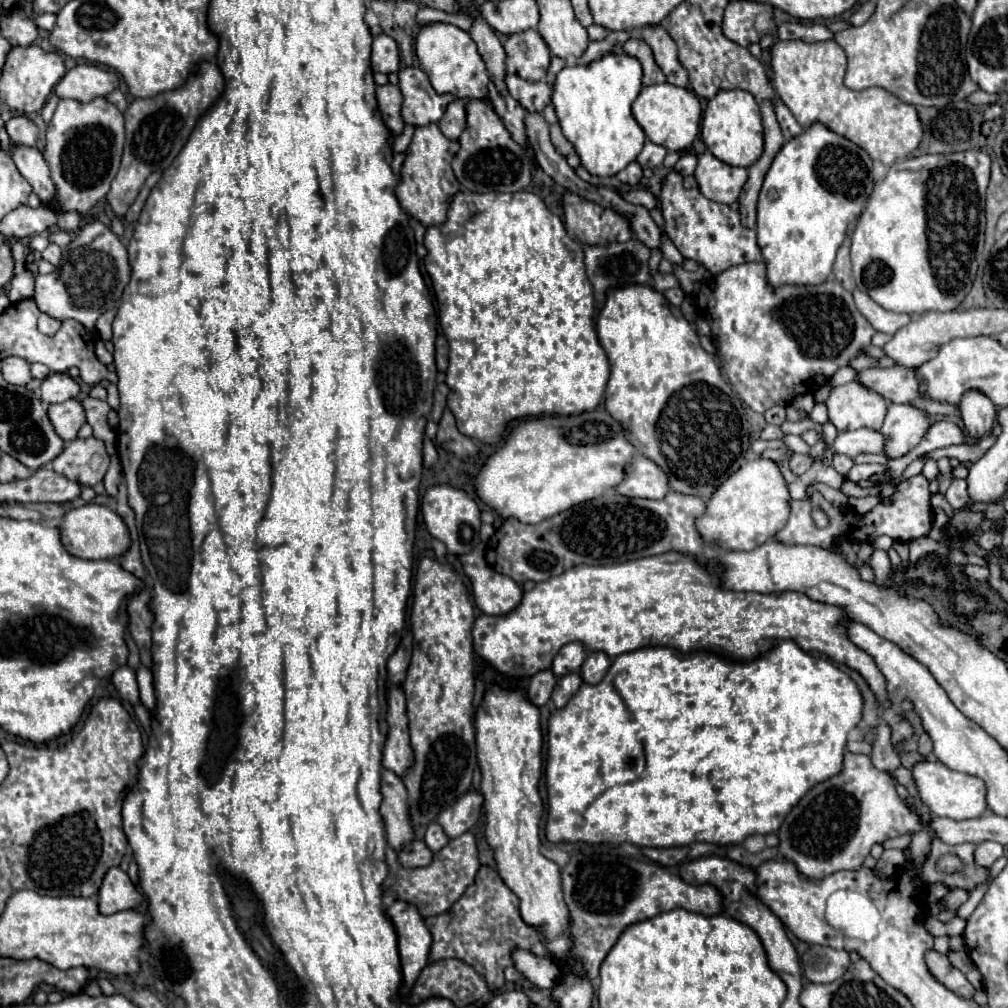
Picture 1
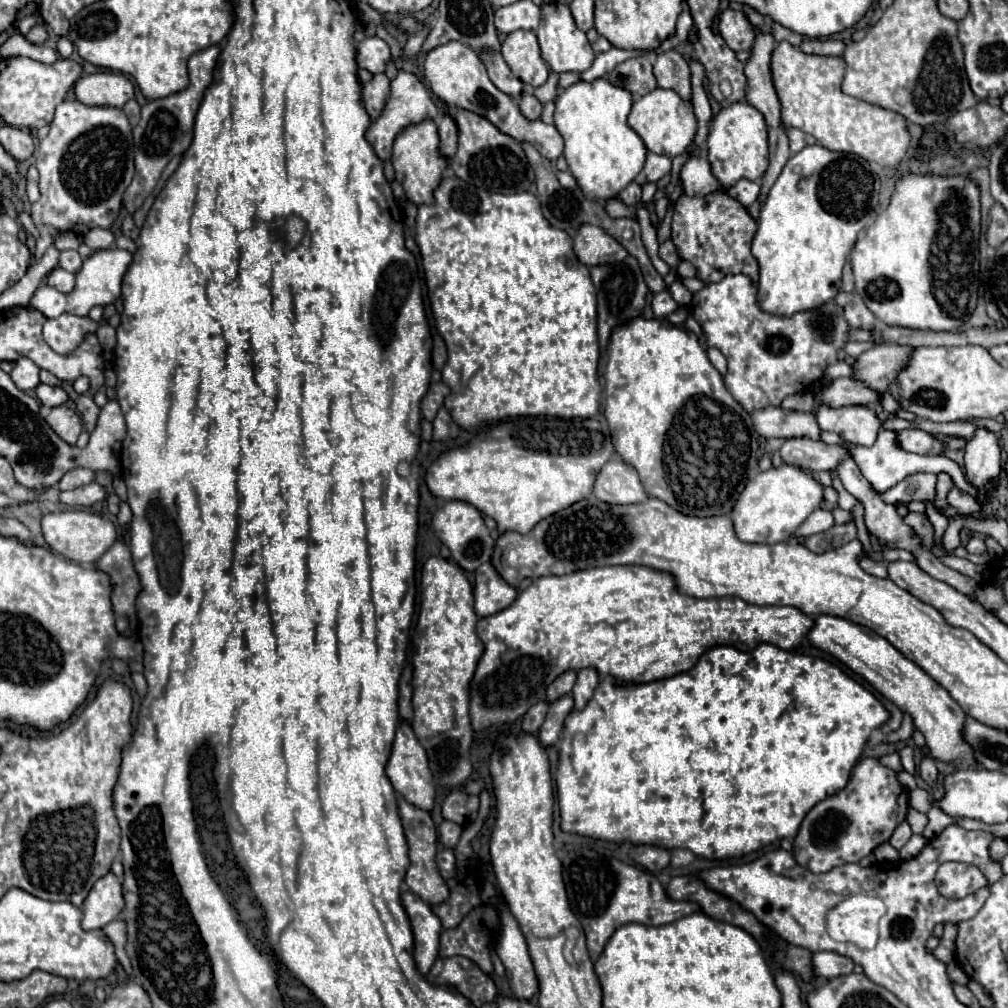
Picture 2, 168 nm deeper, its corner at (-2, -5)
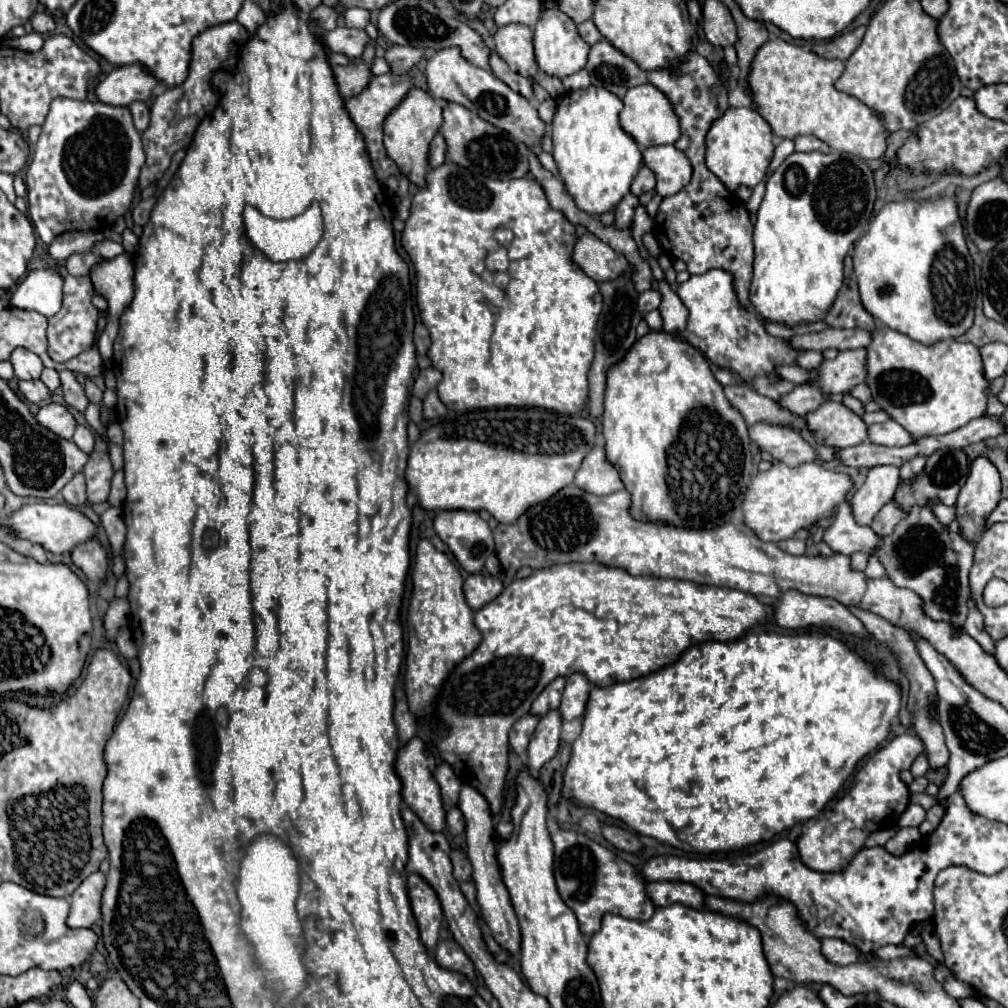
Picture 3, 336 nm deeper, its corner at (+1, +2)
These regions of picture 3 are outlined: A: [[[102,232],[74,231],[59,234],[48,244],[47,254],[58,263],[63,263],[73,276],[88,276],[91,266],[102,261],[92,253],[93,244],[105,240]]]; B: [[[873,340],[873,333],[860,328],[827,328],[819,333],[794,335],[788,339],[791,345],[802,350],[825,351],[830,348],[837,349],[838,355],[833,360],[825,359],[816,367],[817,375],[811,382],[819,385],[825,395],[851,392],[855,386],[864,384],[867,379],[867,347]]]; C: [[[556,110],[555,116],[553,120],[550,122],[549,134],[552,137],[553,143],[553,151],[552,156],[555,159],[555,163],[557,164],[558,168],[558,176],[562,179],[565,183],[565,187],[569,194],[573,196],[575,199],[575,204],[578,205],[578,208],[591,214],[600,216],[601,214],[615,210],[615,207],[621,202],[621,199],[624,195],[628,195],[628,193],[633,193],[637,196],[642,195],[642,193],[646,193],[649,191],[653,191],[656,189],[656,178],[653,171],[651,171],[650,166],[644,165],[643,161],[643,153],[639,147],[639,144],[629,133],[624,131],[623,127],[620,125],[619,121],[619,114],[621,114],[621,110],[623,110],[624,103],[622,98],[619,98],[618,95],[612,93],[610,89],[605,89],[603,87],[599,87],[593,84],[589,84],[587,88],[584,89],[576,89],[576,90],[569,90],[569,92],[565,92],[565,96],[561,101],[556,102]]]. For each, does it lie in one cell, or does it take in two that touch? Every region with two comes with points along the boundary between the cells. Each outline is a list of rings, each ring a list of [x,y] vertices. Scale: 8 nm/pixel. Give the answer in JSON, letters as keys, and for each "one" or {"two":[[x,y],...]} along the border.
{"A":{"two":[[89,250],[73,252],[63,263]]},"B":{"two":[[866,347],[849,348],[839,352]]},"C":{"two":[[643,163],[630,182],[630,191]]}}

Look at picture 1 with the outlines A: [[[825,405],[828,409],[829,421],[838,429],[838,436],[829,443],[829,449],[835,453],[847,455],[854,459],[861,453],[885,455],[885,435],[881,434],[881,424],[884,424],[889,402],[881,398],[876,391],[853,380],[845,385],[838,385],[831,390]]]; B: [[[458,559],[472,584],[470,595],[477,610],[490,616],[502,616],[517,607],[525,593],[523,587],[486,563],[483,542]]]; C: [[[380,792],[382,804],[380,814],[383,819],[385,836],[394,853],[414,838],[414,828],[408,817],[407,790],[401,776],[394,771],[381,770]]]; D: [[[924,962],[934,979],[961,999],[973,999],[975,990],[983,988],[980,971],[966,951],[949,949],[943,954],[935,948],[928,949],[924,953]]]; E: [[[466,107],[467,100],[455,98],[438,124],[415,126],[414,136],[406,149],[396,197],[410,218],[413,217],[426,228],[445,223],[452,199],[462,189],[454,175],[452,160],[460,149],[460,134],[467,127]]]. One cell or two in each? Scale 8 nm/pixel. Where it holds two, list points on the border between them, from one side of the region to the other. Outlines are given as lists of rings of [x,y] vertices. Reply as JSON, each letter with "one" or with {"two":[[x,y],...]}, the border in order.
{"A":{"two":[[879,430],[861,426],[839,432]]},"B":"one","C":"one","D":{"two":[[947,954],[947,958],[975,989]]},"E":{"two":[[438,124],[439,128],[449,138],[458,140]]}}

